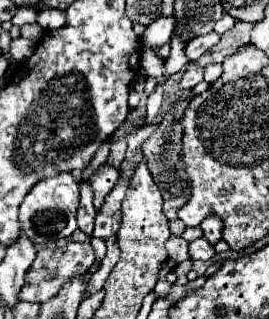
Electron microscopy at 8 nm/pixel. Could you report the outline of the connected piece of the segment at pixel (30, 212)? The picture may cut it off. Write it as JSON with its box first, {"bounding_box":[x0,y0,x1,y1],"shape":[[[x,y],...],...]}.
{"bounding_box":[19,173,79,247],"shape":[[[61,173],[49,179],[41,179],[33,191],[23,199],[19,207],[21,231],[35,243],[35,247],[49,247],[61,237],[69,237],[75,229],[75,211],[79,207],[79,183],[73,173]]]}

